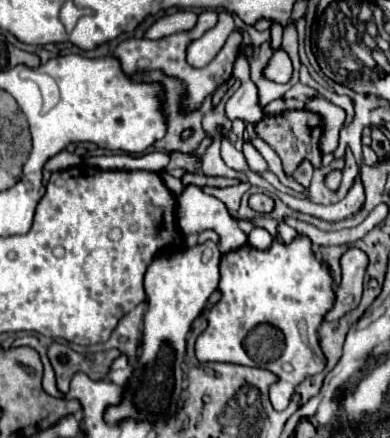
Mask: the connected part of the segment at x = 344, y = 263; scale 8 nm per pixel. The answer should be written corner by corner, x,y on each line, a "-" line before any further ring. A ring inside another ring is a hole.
350,248
340,258
342,282
340,282
340,288
336,290
334,306
326,314
326,320
338,320
346,312
358,306
360,296
362,296
362,278
364,278
366,266
368,266
368,256
360,248

